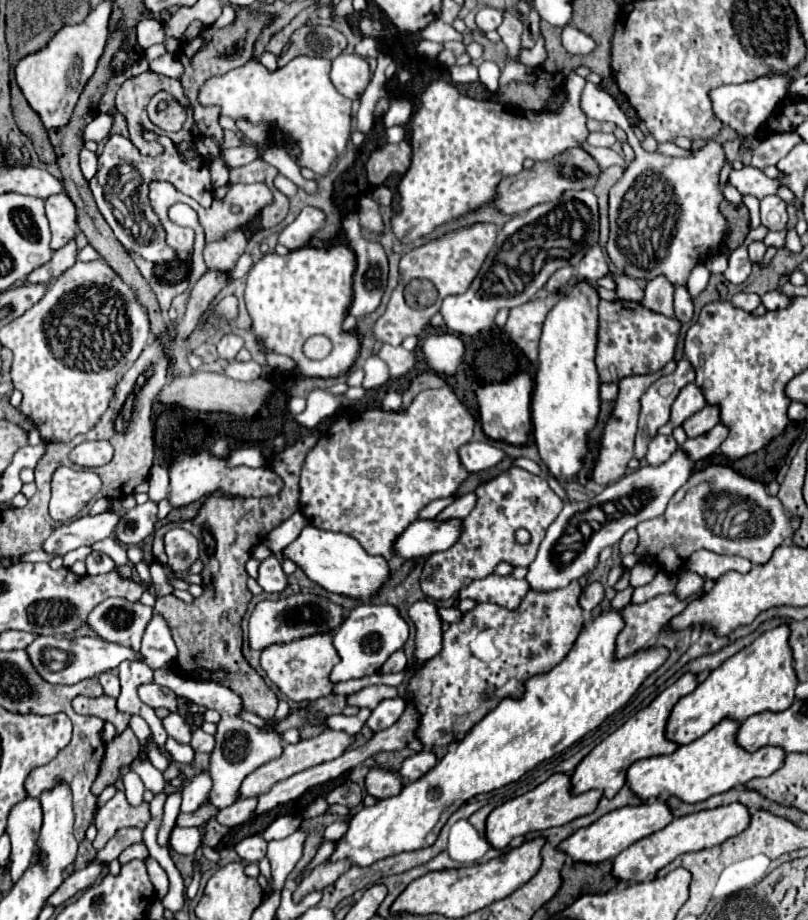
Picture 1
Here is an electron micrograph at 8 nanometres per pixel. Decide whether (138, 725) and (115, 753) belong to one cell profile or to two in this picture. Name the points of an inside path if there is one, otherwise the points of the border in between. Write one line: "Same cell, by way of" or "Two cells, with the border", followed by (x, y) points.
Two cells, with the border (129, 727), (134, 731), (134, 734), (136, 735), (136, 738), (138, 738), (140, 743), (140, 751), (137, 759)

